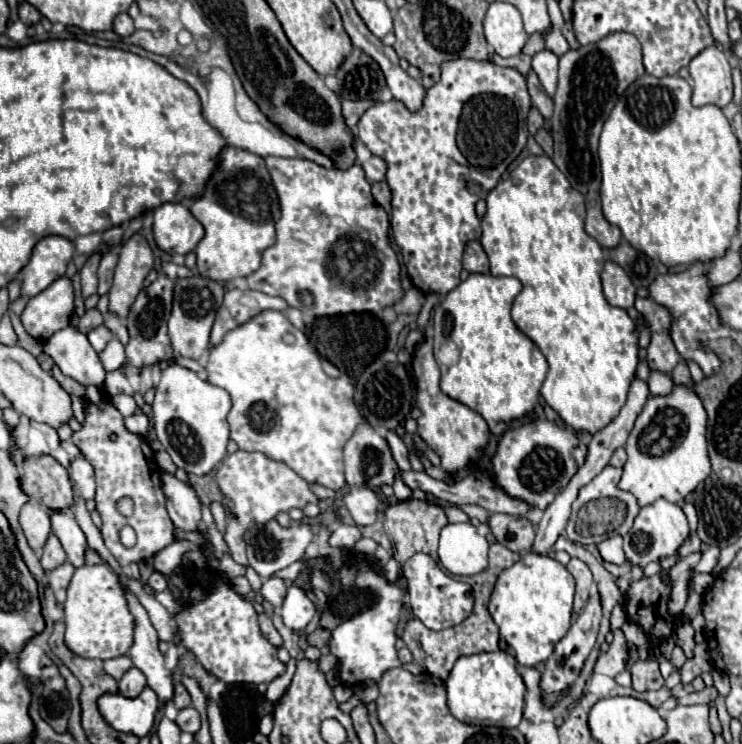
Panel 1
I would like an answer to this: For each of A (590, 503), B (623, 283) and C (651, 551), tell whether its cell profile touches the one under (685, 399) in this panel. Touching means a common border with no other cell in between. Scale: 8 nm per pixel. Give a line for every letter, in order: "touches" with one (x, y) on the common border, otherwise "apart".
A: touches (627, 490)
B: apart
C: touches (658, 499)

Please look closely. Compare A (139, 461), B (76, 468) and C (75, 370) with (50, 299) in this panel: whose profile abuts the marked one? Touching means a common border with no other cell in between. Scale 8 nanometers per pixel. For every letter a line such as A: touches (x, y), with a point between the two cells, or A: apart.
A: apart
B: apart
C: touches (54, 333)

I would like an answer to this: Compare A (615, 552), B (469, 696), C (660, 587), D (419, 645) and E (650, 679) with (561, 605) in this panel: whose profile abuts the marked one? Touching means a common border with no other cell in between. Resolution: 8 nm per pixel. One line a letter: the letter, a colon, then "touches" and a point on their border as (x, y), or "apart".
A: apart
B: touches (515, 658)
C: apart
D: touches (490, 597)
E: apart

